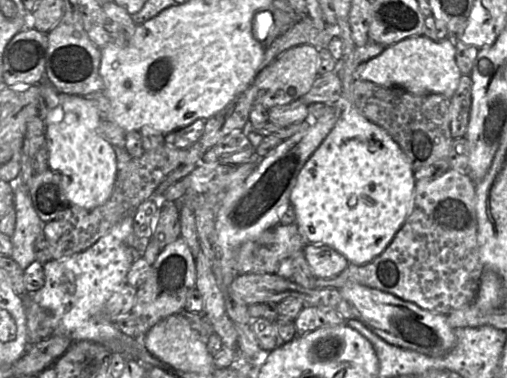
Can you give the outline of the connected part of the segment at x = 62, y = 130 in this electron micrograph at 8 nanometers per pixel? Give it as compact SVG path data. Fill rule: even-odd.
M64 95L61 107L59 119L46 125L50 169L60 176L71 205L93 209L106 203L113 192L118 172L115 149L99 133L101 120L90 98Z

